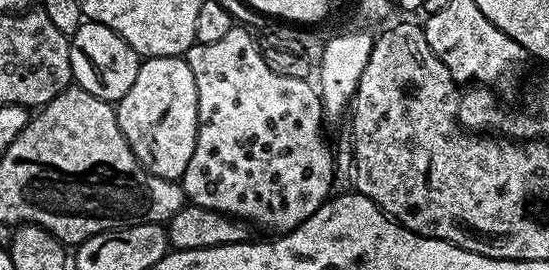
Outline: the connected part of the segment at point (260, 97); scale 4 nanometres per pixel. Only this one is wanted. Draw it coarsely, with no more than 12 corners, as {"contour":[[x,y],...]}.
{"contour":[[235,27],[184,54],[191,205],[281,235],[331,196],[306,77]]}

